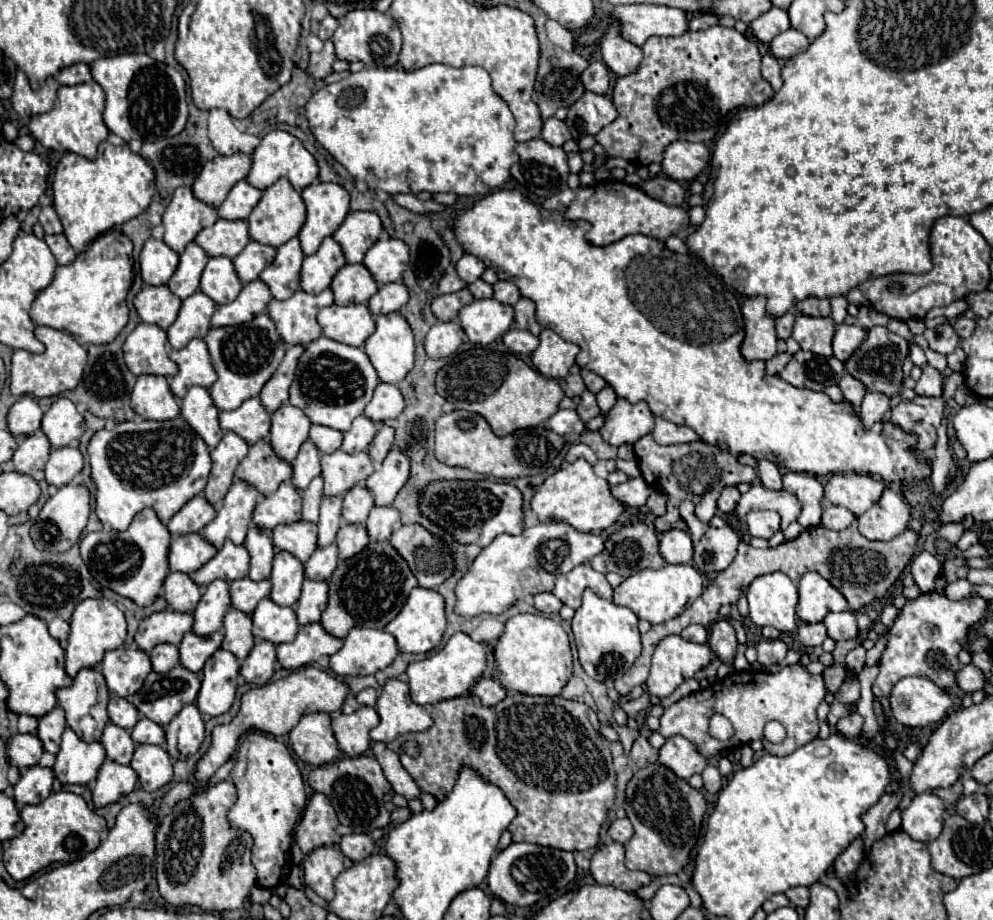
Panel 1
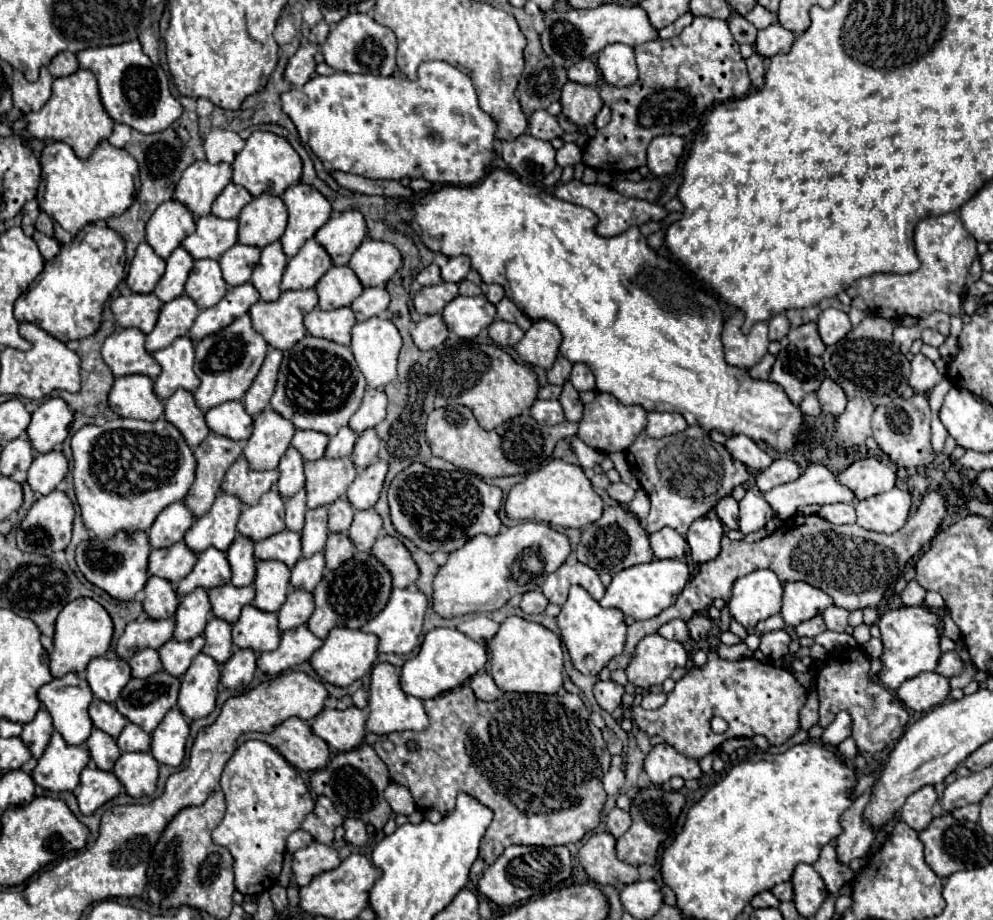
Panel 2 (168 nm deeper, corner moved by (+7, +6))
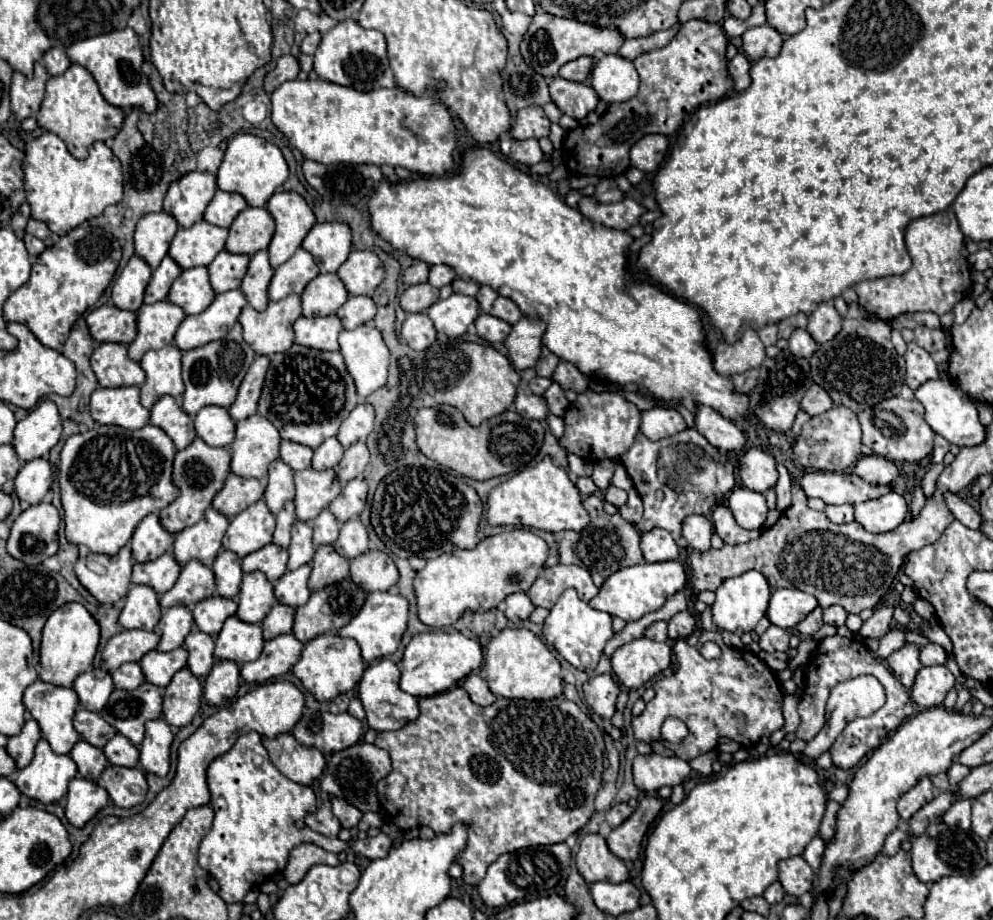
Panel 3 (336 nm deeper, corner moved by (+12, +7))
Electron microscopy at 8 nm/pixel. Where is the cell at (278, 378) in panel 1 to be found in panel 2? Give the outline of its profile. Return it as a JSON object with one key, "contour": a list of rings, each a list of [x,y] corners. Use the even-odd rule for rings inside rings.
{"contour":[[[269,350],[257,378],[253,380],[251,388],[247,390],[245,394],[245,408],[247,412],[255,418],[259,412],[263,412],[269,402],[271,402],[271,396],[275,392],[275,384],[277,384],[277,372],[279,372],[279,366],[281,366],[281,360],[283,360],[283,352],[281,350]]]}

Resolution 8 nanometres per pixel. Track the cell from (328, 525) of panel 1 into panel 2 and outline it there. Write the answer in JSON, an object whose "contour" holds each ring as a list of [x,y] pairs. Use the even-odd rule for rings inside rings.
{"contour":[[[319,506],[305,514],[305,528],[301,532],[303,540],[303,556],[311,556],[311,552],[321,552],[325,548],[325,540],[329,536],[327,528],[327,508]]]}

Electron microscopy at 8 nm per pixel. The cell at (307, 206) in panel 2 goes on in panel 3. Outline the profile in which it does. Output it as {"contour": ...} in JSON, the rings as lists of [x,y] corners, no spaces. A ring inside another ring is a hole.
{"contour":[[[276,191],[268,199],[266,209],[276,223],[276,231],[268,247],[270,265],[276,269],[294,255],[316,219],[306,201],[294,191]]]}

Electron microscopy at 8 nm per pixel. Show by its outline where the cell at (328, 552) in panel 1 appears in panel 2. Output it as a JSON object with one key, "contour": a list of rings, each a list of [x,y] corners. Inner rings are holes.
{"contour":[[[317,552],[309,558],[301,558],[291,568],[291,586],[311,592],[315,588],[315,584],[319,584],[319,580],[323,578],[323,570],[325,570],[323,552]]]}

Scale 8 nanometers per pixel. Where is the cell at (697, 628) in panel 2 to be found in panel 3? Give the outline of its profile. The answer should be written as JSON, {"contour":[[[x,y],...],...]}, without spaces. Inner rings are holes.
{"contour":[[[682,611],[668,621],[668,637],[674,639],[674,641],[684,639],[694,631],[694,627],[696,627],[694,617],[688,611]]]}

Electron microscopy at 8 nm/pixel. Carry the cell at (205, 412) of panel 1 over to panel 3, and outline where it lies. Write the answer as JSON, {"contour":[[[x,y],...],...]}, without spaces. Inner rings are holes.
{"contour":[[[170,395],[154,403],[154,407],[150,409],[150,423],[166,431],[166,435],[174,441],[176,449],[188,447],[196,437],[192,417],[186,415],[182,407],[176,403],[176,399]]]}

